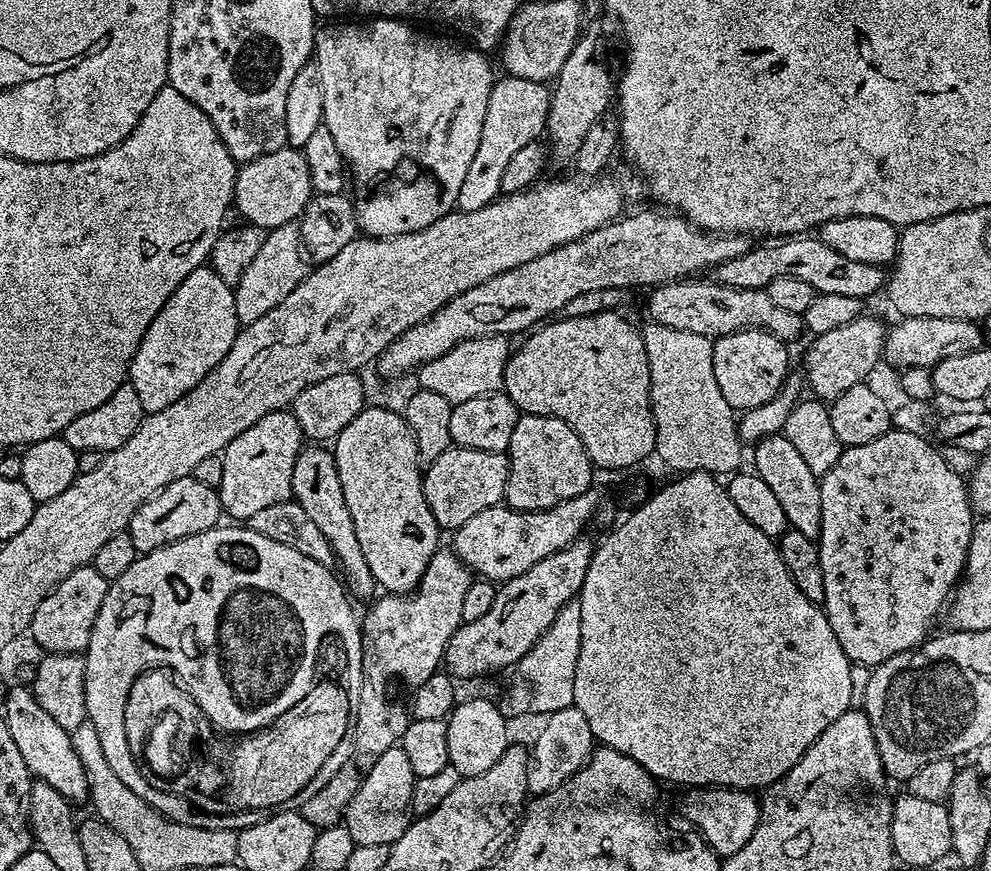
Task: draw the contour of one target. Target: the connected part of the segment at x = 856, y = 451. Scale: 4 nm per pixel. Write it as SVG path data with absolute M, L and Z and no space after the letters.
M890 430L874 442L866 442L862 446L845 447L841 451L838 462L820 480L820 493L822 494L822 526L818 537L820 561L822 562L822 586L824 599L822 607L830 626L834 630L834 638L842 646L853 665L868 664L875 666L894 658L898 652L911 652L919 648L929 635L928 627L936 620L936 615L945 611L950 597L960 582L964 570L964 563L968 557L968 547L974 527L974 513L972 504L968 501L966 480L957 469L948 464L947 455L935 443L931 444L919 432L902 432Z

